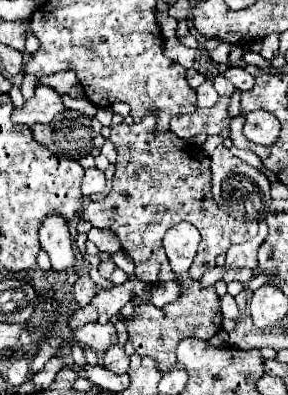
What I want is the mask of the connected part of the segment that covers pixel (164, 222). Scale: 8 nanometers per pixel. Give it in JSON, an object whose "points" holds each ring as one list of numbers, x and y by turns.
{"points":[[146,118,140,124,118,124,110,128,110,140,118,150,114,184,108,196,96,202,88,202,82,210,82,218,96,228,112,230,122,250,136,264,136,278,146,284,158,284,176,280,170,268,162,236,170,226,178,222,190,222,200,230,202,242,198,246,196,260,190,268,190,276,198,280,204,272,216,266,216,258,226,254,230,246,248,241,258,233,258,222,242,222,228,216,212,198,210,192,210,160,204,150,178,138,176,134,156,132,154,118]]}

